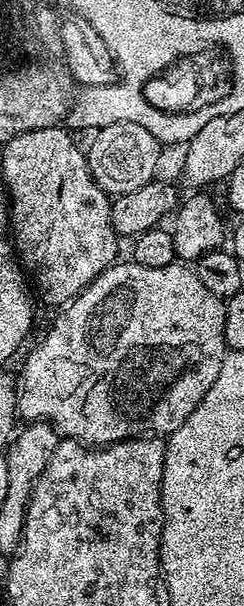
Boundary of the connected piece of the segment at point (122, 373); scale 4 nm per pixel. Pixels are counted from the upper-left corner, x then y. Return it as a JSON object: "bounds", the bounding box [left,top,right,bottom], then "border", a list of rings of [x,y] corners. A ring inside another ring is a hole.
{"bounds":[17,263,228,447],"border":[[[134,263],[127,265],[112,264],[103,270],[90,285],[82,289],[73,300],[67,302],[63,313],[47,329],[47,334],[31,349],[31,354],[23,361],[23,370],[17,373],[17,413],[24,422],[47,421],[54,425],[64,438],[81,441],[84,445],[102,447],[118,441],[132,441],[134,437],[148,435],[169,435],[193,415],[201,403],[205,391],[213,387],[213,379],[221,371],[221,363],[228,352],[225,339],[224,298],[218,297],[201,283],[196,270],[183,263],[169,267],[141,267]]]}

